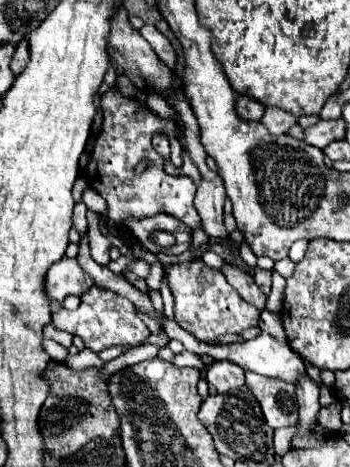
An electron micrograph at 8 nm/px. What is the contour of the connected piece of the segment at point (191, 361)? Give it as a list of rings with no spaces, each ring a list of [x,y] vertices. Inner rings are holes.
[[[183,350],[181,354],[177,354],[177,356],[173,358],[173,364],[179,366],[179,368],[183,368],[183,366],[193,366],[193,368],[197,368],[197,370],[205,368],[205,362],[201,360],[201,356],[197,356],[197,354],[193,354],[193,352],[187,352],[187,350]]]

